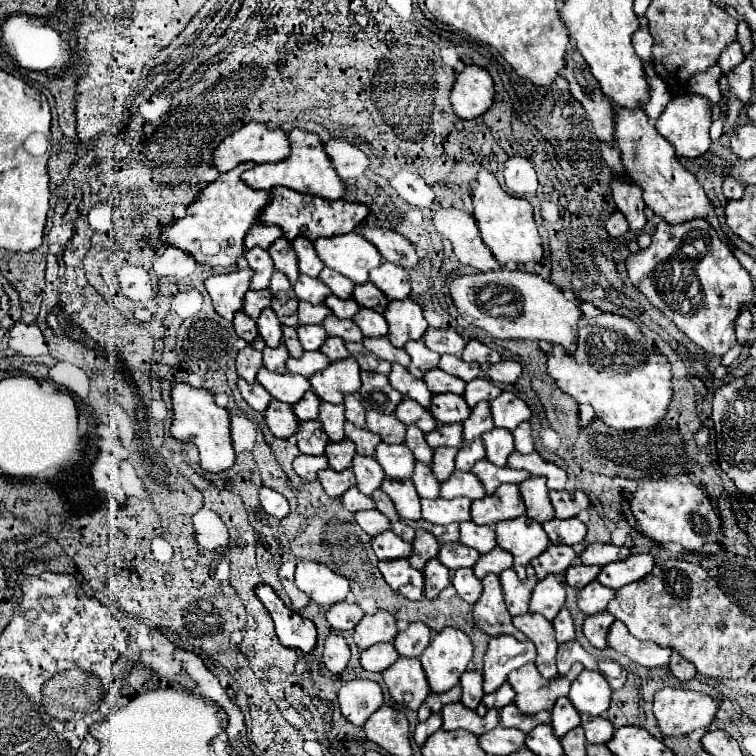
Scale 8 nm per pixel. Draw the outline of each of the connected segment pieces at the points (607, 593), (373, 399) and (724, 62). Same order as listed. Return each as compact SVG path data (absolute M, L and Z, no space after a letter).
M593 580L593 584L587 584L587 588L579 590L579 608L581 612L585 612L587 616L603 612L607 608L607 604L613 600L615 590L605 588L601 582Z
M361 372L361 402L367 410L375 410L381 414L393 414L397 404L403 400L403 394L391 386L385 374L379 372Z
M735 40L731 44L727 44L727 48L721 52L721 58L719 58L719 64L721 64L721 70L723 72L729 72L733 66L741 64L743 62L743 48L741 44Z

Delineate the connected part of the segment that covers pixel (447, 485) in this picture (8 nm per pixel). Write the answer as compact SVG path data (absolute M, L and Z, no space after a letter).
M455 470L453 476L441 484L441 496L445 496L445 498L465 496L469 500L479 500L485 494L487 494L485 486L481 484L481 480L477 480L477 476L473 472Z

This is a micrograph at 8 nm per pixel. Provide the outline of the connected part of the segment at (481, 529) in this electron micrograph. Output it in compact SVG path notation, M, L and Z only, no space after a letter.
M473 522L461 524L461 542L465 546L475 548L481 554L491 552L497 546L495 530L491 526L479 526L479 524L473 524Z

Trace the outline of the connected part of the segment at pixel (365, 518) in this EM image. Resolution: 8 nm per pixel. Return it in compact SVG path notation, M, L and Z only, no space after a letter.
M377 510L357 512L357 514L355 514L355 520L357 520L357 524L359 524L367 534L371 534L371 536L377 536L377 534L381 534L381 532L385 532L385 530L391 528L389 520L387 520L381 512L377 512Z

